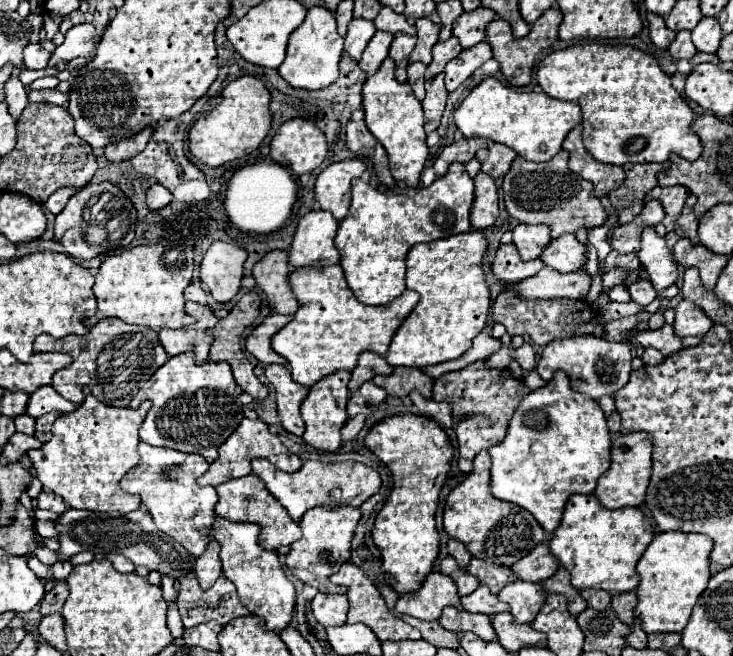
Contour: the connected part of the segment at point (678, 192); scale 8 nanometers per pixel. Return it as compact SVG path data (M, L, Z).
M674 185L674 187L654 187L648 193L648 197L660 201L666 215L676 217L676 215L680 215L680 211L684 207L684 201L688 197L688 189L682 187L682 185Z

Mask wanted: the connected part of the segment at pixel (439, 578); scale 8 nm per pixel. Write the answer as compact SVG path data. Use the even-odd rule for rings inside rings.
M434 571L426 575L420 589L398 597L396 611L422 621L436 621L446 605L462 609L454 581L448 575Z

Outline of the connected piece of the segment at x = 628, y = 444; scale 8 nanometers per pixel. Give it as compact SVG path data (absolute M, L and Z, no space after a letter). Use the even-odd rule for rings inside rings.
M634 433L634 435L620 435L612 441L612 463L610 469L598 479L594 489L594 497L606 509L620 509L628 505L640 505L646 495L646 487L650 481L650 467L652 467L652 439L648 433Z

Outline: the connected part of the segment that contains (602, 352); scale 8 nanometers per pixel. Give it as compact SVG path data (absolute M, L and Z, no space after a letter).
M574 335L568 339L556 339L548 343L540 355L536 371L544 381L552 379L552 373L562 369L570 377L570 387L590 399L600 399L604 395L614 395L620 391L630 377L630 345L628 343L610 343L594 335Z

